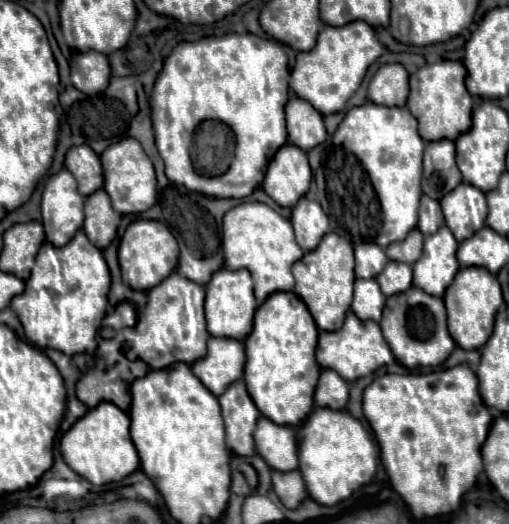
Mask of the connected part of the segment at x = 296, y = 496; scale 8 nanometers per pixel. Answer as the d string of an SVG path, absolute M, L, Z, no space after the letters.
M299 470L295 472L273 472L273 490L285 508L297 508L307 496Z

